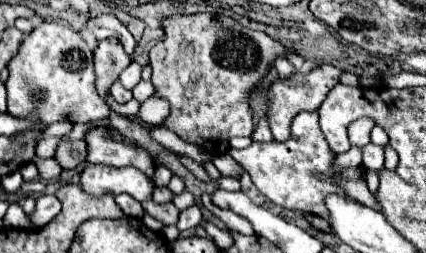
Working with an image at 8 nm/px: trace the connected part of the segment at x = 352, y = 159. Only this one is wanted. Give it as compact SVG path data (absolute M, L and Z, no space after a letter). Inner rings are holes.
M352 147L350 151L336 155L332 161L332 169L334 171L344 171L344 169L352 169L352 167L360 167L362 163L362 151L358 147Z

